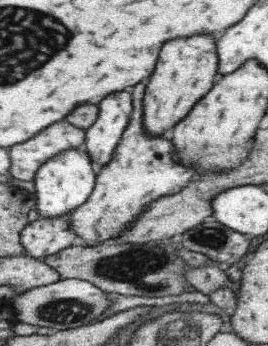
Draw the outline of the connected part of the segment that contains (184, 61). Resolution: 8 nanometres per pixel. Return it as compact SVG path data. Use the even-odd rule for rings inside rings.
M211 35L167 41L167 45L161 47L157 65L143 86L145 89L141 102L141 123L147 135L165 137L175 123L179 123L189 111L192 111L193 105L204 97L219 77L217 60L215 37Z

